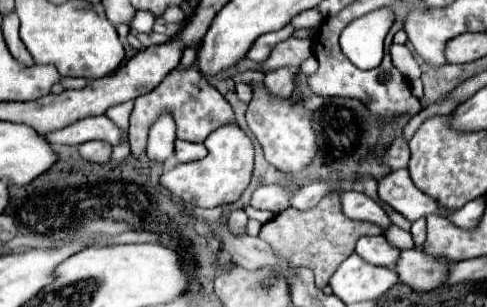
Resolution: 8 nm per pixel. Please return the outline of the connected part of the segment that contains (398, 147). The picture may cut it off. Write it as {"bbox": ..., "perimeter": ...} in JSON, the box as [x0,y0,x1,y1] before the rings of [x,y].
{"bbox":[382,137,410,171],"perimeter":[[[398,137],[398,141],[394,141],[394,145],[382,155],[382,159],[392,171],[396,171],[400,167],[408,167],[408,159],[410,159],[408,143],[402,137]]]}

